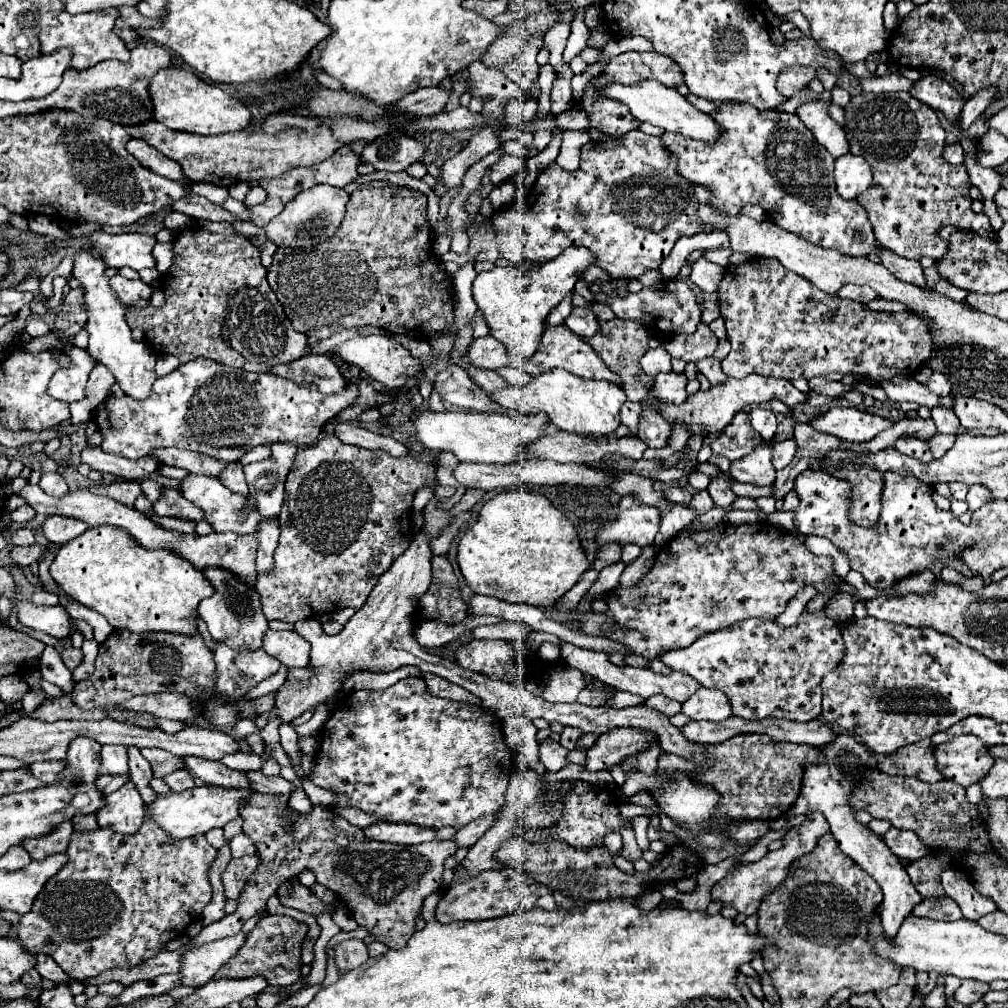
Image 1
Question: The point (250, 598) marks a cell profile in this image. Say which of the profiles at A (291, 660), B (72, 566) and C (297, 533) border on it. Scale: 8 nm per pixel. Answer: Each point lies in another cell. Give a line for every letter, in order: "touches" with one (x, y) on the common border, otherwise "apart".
A: touches (262, 637)
B: touches (208, 596)
C: touches (261, 603)

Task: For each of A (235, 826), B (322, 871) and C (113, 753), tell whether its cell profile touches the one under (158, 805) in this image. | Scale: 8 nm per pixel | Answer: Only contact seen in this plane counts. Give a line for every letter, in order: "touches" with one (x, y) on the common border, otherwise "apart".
A: touches (230, 820)
B: touches (242, 803)
C: apart

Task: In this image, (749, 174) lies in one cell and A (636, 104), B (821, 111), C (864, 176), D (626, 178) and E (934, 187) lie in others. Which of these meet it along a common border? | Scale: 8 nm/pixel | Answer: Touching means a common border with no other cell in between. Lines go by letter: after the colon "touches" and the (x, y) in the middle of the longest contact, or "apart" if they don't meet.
A: touches (697, 139)
B: touches (813, 135)
C: touches (835, 185)
D: touches (674, 160)
E: touches (870, 223)

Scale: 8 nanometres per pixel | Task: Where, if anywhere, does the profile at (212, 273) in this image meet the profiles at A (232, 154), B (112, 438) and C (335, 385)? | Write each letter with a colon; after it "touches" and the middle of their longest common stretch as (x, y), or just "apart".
A: apart
B: touches (224, 364)
C: touches (286, 363)

